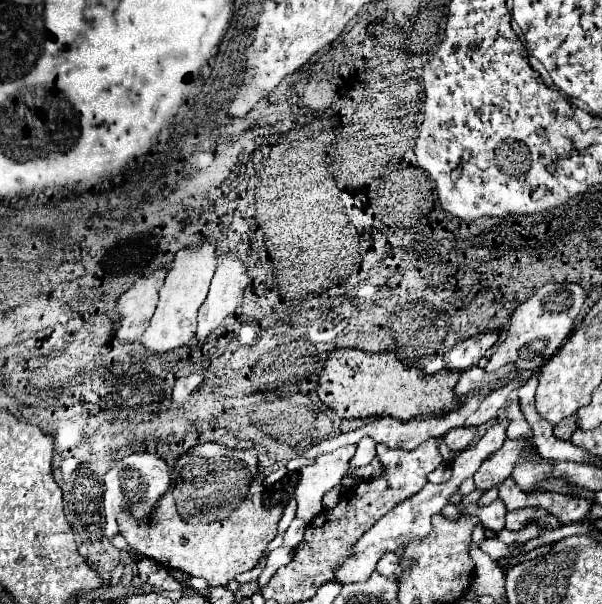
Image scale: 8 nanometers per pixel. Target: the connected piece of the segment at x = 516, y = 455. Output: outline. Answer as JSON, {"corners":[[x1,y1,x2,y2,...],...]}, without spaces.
{"corners":[[507,438,503,446,489,456,479,470,475,472,475,486,479,490,489,490,493,486,499,486,505,478,509,478,515,470,515,464,521,460,521,454,527,450,527,442,523,438,511,440]]}

